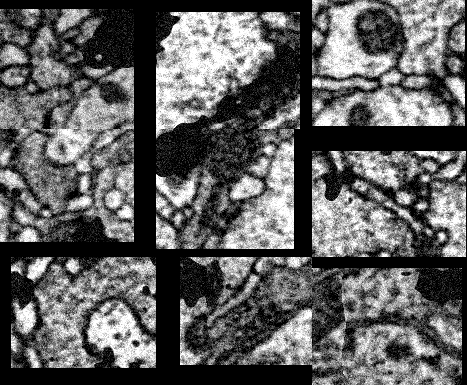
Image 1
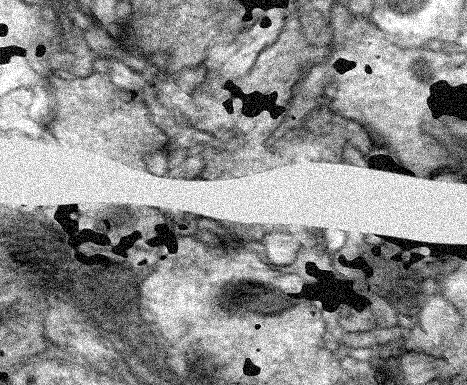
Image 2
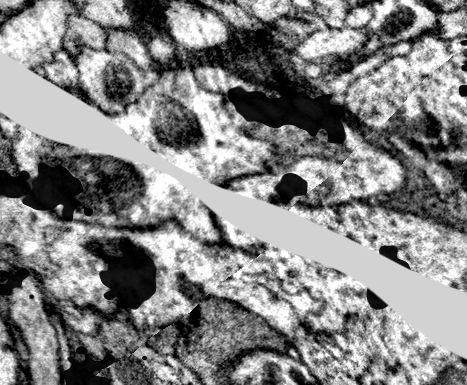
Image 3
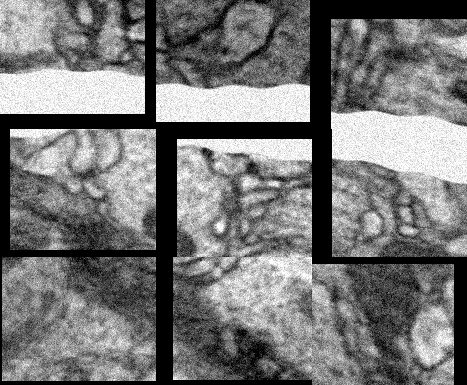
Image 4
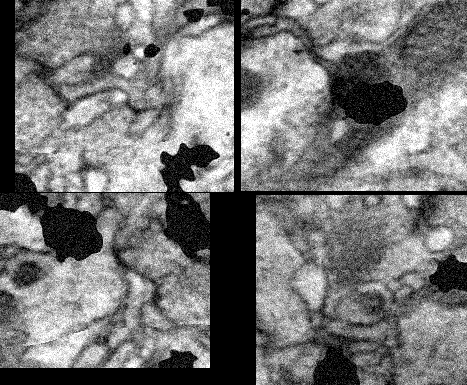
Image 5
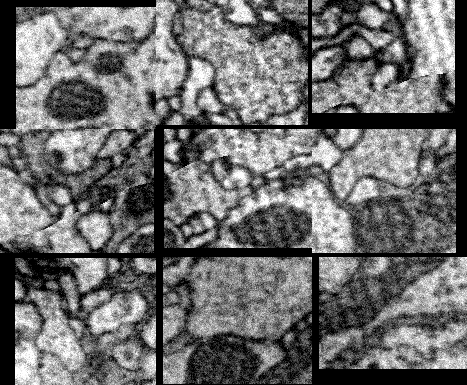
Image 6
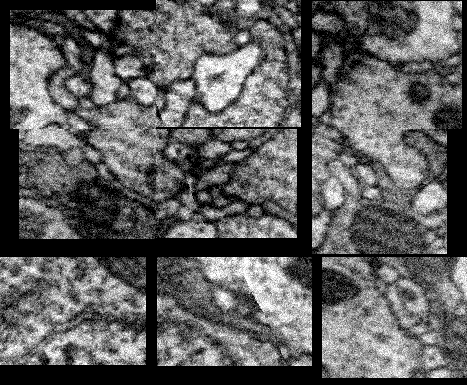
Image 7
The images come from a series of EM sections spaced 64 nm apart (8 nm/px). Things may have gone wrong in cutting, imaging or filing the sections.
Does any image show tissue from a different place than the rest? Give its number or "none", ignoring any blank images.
3

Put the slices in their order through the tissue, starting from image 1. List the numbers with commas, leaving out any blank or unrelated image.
1, 4, 7, 2, 5, 6

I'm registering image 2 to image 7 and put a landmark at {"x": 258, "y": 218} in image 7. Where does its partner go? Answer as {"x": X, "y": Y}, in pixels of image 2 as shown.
{"x": 225, "y": 241}

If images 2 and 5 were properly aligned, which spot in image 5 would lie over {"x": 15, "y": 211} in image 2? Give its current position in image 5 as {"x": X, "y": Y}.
{"x": 455, "y": 0}

